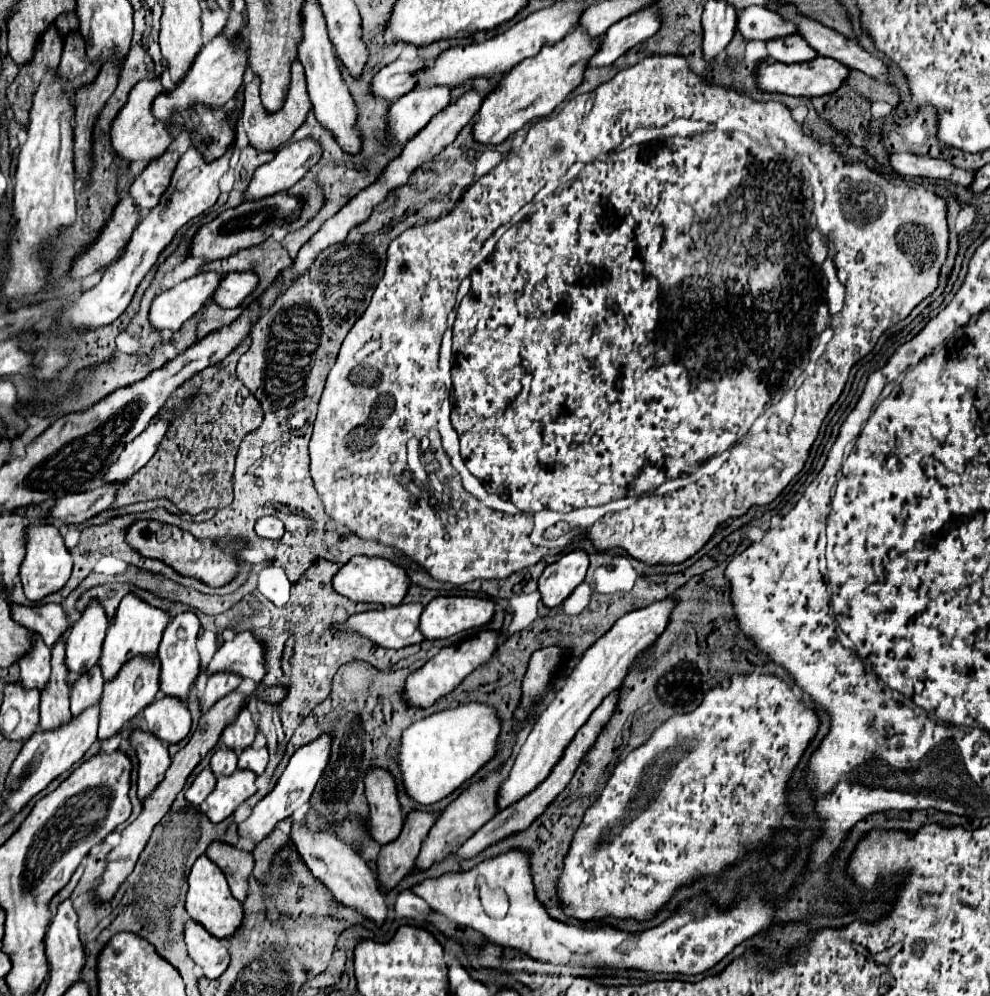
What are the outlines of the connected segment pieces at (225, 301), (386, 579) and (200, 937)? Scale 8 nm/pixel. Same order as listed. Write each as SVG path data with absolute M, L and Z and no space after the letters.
M228 273L222 277L212 299L220 307L238 307L256 289L256 285L256 273Z
M358 555L352 557L346 565L338 569L338 573L332 577L332 587L336 593L352 599L352 601L362 601L362 603L378 603L378 605L398 605L402 603L406 591L408 591L408 577L406 571L388 559L382 557L366 557Z
M188 919L184 923L184 941L188 947L188 953L196 965L202 967L204 975L208 979L216 979L222 975L222 971L228 967L230 955L226 943L210 935L200 923Z

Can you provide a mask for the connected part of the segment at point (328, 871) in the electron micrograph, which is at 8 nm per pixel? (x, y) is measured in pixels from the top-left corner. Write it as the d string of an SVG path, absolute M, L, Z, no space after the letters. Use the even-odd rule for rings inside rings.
M298 819L292 823L290 837L294 839L294 843L298 847L298 853L302 855L302 859L306 861L306 865L310 867L314 877L318 877L332 891L332 895L340 903L362 911L366 917L370 917L378 925L384 923L384 919L386 919L386 903L384 903L384 899L382 899L382 895L378 891L376 877L370 871L370 867L366 865L366 861L356 851L352 851L348 845L344 845L342 841L338 841L336 837L332 837L328 833L308 831L304 827L304 823L298 821Z

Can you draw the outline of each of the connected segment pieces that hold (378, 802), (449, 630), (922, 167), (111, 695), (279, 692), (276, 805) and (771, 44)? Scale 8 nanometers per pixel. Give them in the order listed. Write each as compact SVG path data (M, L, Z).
M370 769L366 773L366 799L370 805L372 837L380 845L394 841L402 829L402 807L394 775L386 773L386 769Z
M434 597L424 607L418 629L426 639L444 639L472 627L482 627L492 615L494 601L486 597Z
M912 153L890 155L890 165L902 177L934 177L934 179L948 179L948 181L956 179L956 183L964 185L964 187L970 185L974 179L972 171L958 169L942 159L920 157L920 155L912 155Z
M132 657L118 671L114 681L104 683L104 693L100 701L100 729L98 739L108 739L120 731L120 727L130 721L136 713L140 713L146 705L154 701L158 693L158 657Z
M260 687L260 693L258 693L258 697L266 699L270 703L280 703L284 695L286 695L286 689L282 689L282 687L270 687L270 689Z
M322 733L322 737L316 737L314 741L310 741L310 745L302 745L300 749L296 749L294 755L290 757L284 773L276 781L274 789L264 799L260 799L260 803L254 807L252 815L238 825L238 833L244 837L250 837L254 843L260 841L262 837L266 837L282 819L286 819L298 807L302 807L304 803L310 801L328 761L330 761L330 733Z
M800 35L798 37L776 37L774 41L766 41L768 55L782 63L800 63L812 61L816 57L816 49L812 49Z

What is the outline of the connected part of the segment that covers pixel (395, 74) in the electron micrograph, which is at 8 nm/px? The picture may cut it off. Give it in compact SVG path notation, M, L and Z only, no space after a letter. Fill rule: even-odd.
M398 59L390 65L386 65L384 69L380 69L372 83L370 83L370 95L380 97L384 101L394 101L398 97L402 97L404 93L408 93L410 89L414 89L414 71L418 71L420 67L424 67L426 63L416 59L416 61L404 61Z

